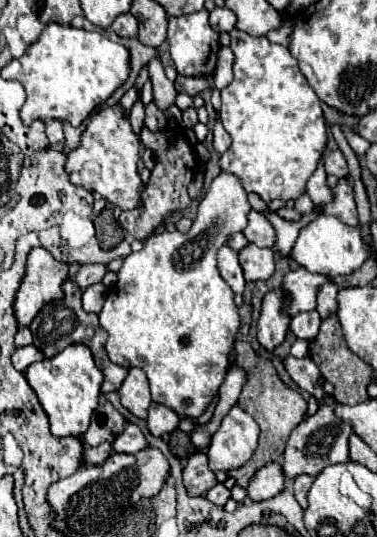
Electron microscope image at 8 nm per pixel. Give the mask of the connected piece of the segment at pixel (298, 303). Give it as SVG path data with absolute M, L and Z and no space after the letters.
M305 268L291 270L285 280L283 280L283 290L287 292L287 302L285 302L285 312L287 314L299 314L299 312L309 312L315 310L317 306L317 292L323 286L327 278L321 274L313 274Z

